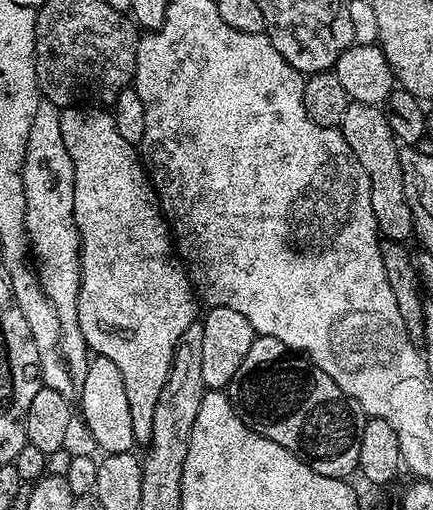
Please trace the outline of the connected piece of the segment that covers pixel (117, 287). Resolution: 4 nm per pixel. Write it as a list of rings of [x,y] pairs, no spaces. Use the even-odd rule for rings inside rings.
[[[80,104],[68,106],[59,115],[61,120],[61,140],[65,140],[65,152],[69,152],[69,160],[73,164],[73,212],[75,223],[79,233],[79,299],[77,300],[77,320],[81,328],[81,336],[85,336],[85,344],[92,355],[99,355],[117,364],[121,372],[122,383],[125,386],[125,393],[128,397],[130,419],[133,422],[133,436],[135,445],[139,448],[146,448],[151,445],[153,436],[153,415],[157,412],[157,400],[161,396],[161,388],[165,388],[165,380],[171,371],[171,361],[177,348],[177,340],[181,340],[181,332],[189,328],[189,324],[197,321],[195,306],[197,307],[197,295],[191,279],[188,278],[186,269],[177,257],[173,249],[173,238],[169,233],[169,223],[163,217],[163,207],[159,205],[159,196],[151,179],[147,177],[147,171],[141,161],[141,154],[136,147],[129,144],[129,140],[121,137],[117,132],[114,113],[105,111],[95,104]]]

